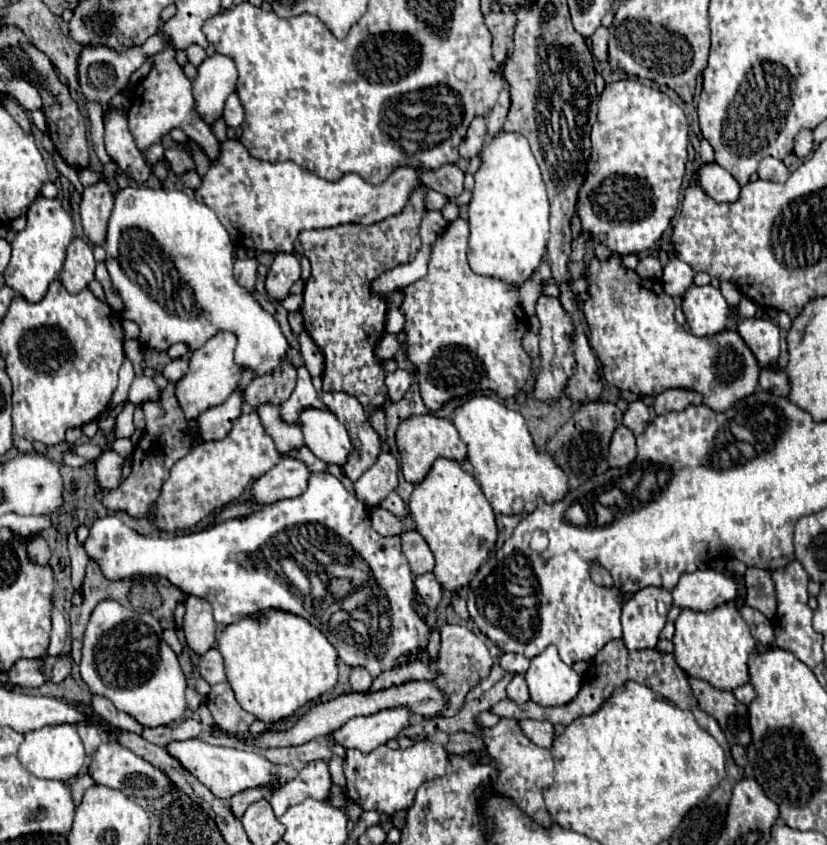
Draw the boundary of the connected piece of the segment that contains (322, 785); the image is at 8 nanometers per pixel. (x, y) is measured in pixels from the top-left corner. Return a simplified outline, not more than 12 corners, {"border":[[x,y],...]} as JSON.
{"border":[[310,762],[268,800],[280,818],[306,798],[330,802],[328,764]]}

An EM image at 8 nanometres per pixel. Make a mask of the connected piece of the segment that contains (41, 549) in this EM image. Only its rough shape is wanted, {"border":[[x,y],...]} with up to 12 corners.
{"border":[[42,538],[26,540],[26,556],[44,566],[50,558]]}

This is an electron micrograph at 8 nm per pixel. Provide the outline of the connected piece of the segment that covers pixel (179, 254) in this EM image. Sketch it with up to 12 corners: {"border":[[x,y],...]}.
{"border":[[180,190],[114,196],[106,268],[140,344],[238,336],[258,376],[278,322],[232,276],[214,210]]}

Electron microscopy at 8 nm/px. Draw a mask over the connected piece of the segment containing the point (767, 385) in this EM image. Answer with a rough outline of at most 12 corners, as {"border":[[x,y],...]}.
{"border":[[764,368],[760,390],[774,396],[788,394],[784,370]]}

